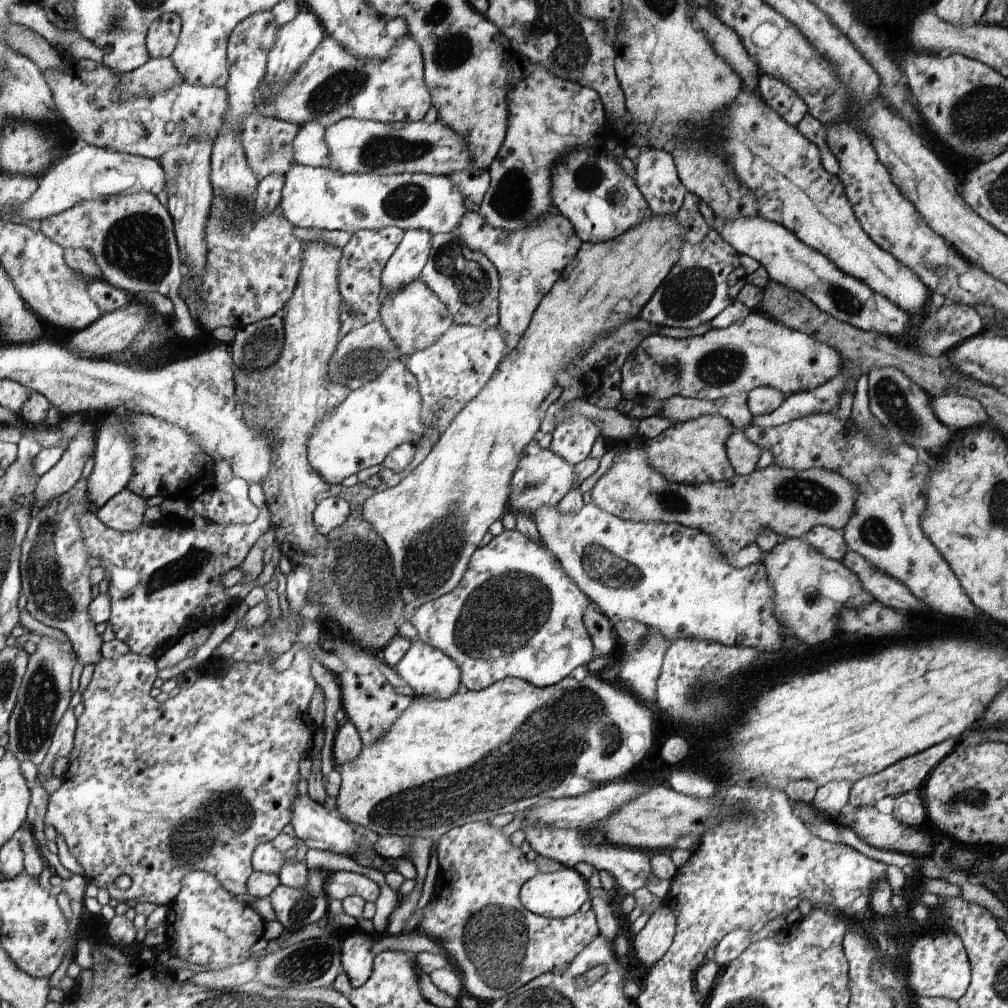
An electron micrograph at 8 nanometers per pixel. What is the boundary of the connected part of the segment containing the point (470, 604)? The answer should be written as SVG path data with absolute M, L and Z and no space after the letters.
M505 529L501 534L492 538L492 541L488 542L486 546L475 552L475 555L471 557L470 566L467 568L463 579L450 593L440 599L424 604L418 610L412 612L410 618L412 625L418 631L417 640L439 649L442 653L446 653L459 666L459 669L463 672L464 689L466 688L468 691L483 691L492 684L499 683L500 680L505 680L508 677L527 681L536 687L550 687L560 683L576 666L586 666L594 658L591 634L587 632L584 625L584 612L588 610L590 604L590 598L564 572L558 558L544 545L542 540L532 540L532 538L521 534L517 529Z

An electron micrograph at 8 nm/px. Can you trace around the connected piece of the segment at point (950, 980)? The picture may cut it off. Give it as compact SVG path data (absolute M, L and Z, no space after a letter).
M941 932L936 936L922 936L909 953L910 976L908 986L918 996L958 996L961 998L971 982L971 968L960 936Z

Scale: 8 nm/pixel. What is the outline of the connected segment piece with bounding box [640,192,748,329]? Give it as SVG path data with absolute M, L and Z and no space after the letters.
M688 192L683 206L676 214L676 220L684 226L680 261L640 312L640 317L654 326L692 329L712 322L727 306L734 303L748 276L740 264L741 255L736 252L736 248L732 248L724 236L720 236L706 222L700 202L696 194Z

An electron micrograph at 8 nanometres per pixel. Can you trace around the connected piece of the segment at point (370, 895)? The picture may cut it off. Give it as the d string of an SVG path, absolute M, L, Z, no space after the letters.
M347 871L328 873L323 890L326 892L329 902L342 901L346 897L359 895L365 901L376 903L381 894L380 886L376 882L363 875Z

